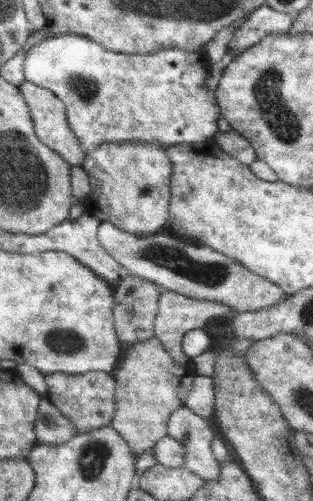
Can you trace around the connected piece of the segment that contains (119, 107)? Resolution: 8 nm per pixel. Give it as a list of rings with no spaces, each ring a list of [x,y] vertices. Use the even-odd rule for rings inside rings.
[[[62,34],[60,36],[51,35],[49,38],[40,41],[27,51],[23,59],[22,71],[26,78],[26,83],[34,84],[50,90],[66,108],[68,127],[78,139],[81,150],[88,155],[92,150],[97,150],[103,143],[122,142],[148,142],[164,145],[174,145],[178,143],[198,143],[212,139],[219,131],[218,119],[220,119],[220,108],[215,99],[214,93],[209,93],[205,89],[205,77],[210,61],[204,56],[200,49],[198,52],[182,52],[181,49],[162,49],[152,54],[118,54],[99,46],[94,40],[76,34]]]

